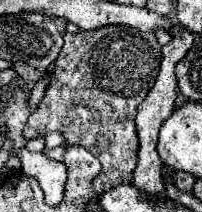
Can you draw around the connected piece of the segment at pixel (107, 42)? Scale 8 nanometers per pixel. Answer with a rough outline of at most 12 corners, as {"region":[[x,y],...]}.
{"region":[[121,24],[67,32],[23,136],[61,132],[129,184],[161,46]]}

